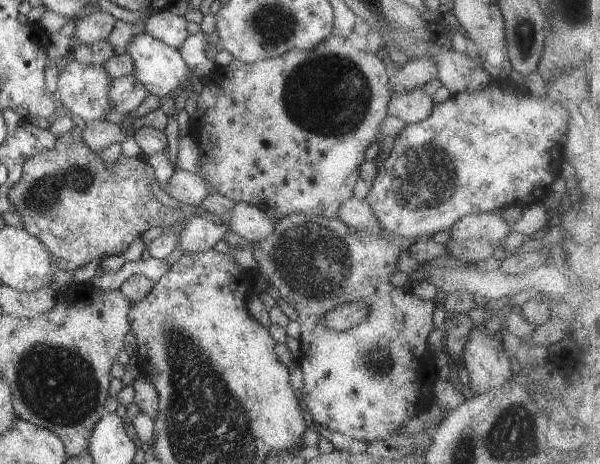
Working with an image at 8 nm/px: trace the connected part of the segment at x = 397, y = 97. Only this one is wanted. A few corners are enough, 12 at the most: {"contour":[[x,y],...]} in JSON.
{"contour":[[423,88],[390,93],[386,114],[406,124],[433,105]]}

